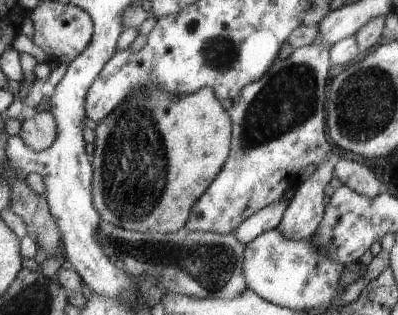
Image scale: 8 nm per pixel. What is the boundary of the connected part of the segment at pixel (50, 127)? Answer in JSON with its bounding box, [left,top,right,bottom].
[18,112,57,152]

